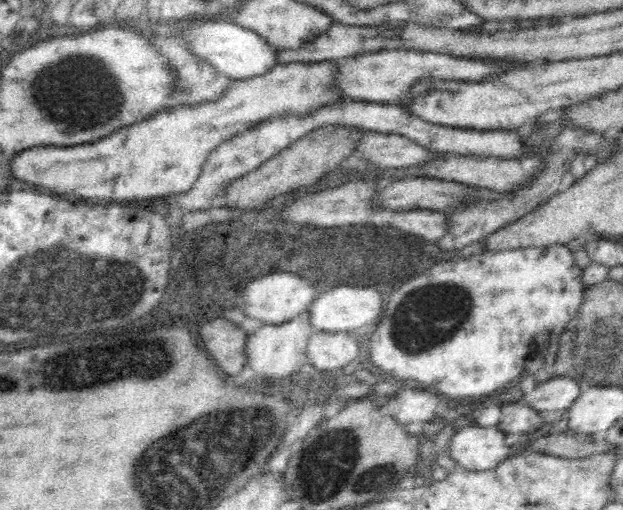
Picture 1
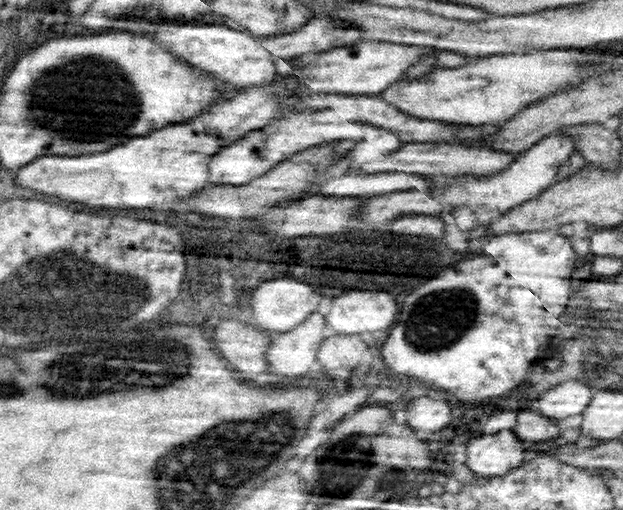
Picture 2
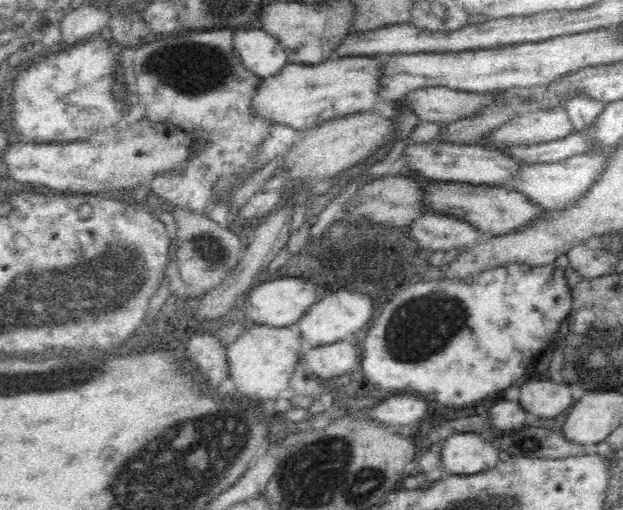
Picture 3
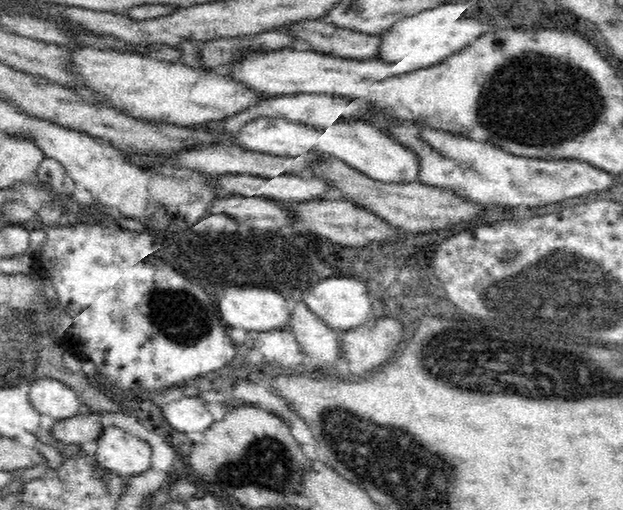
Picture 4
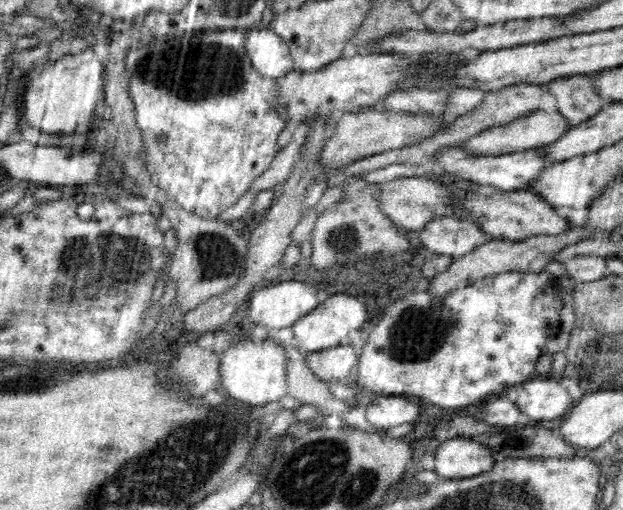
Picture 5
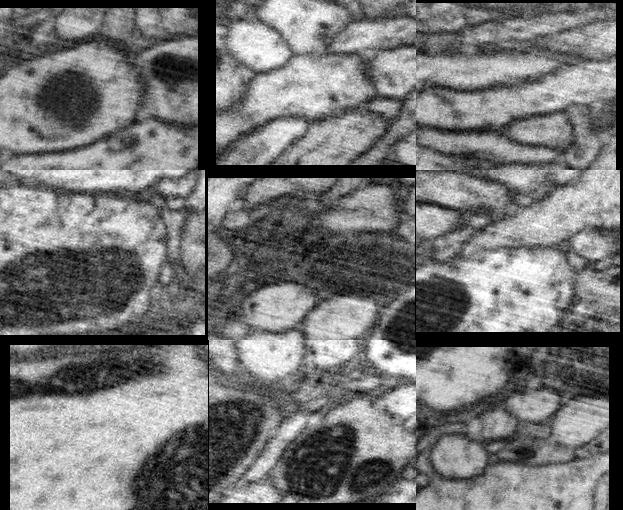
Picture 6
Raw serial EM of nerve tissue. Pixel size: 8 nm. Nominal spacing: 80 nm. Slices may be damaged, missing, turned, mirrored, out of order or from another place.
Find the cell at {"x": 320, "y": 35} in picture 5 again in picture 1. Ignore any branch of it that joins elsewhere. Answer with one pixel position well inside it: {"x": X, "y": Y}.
{"x": 287, "y": 25}

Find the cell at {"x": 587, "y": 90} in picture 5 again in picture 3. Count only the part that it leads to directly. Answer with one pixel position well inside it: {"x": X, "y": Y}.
{"x": 582, "y": 111}

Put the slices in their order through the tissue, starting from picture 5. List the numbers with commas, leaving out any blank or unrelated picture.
5, 3, 6, 1, 2, 4

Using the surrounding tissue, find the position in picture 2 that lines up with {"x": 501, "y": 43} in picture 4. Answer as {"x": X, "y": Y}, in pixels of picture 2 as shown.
{"x": 120, "y": 43}

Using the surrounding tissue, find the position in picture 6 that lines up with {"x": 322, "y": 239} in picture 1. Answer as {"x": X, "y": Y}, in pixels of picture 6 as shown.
{"x": 321, "y": 246}

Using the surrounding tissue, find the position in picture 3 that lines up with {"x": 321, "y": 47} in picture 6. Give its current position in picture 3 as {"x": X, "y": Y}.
{"x": 313, "y": 53}

